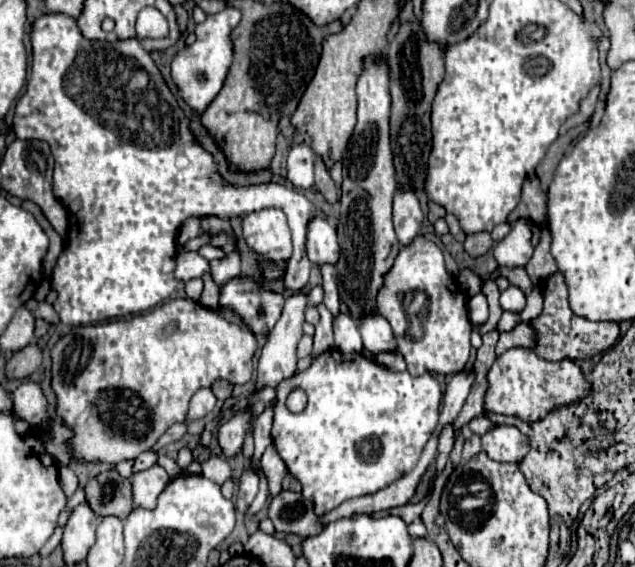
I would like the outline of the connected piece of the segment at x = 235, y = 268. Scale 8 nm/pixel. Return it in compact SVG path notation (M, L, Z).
M231 253L231 257L227 257L227 261L213 261L211 271L213 271L213 281L217 283L219 289L223 285L227 285L229 281L237 279L241 275L241 257L239 257L239 253Z

